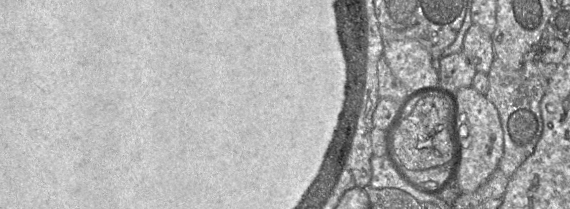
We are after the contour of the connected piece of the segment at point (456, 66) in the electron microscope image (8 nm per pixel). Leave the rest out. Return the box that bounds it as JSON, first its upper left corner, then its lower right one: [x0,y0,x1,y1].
[439,51,476,94]

